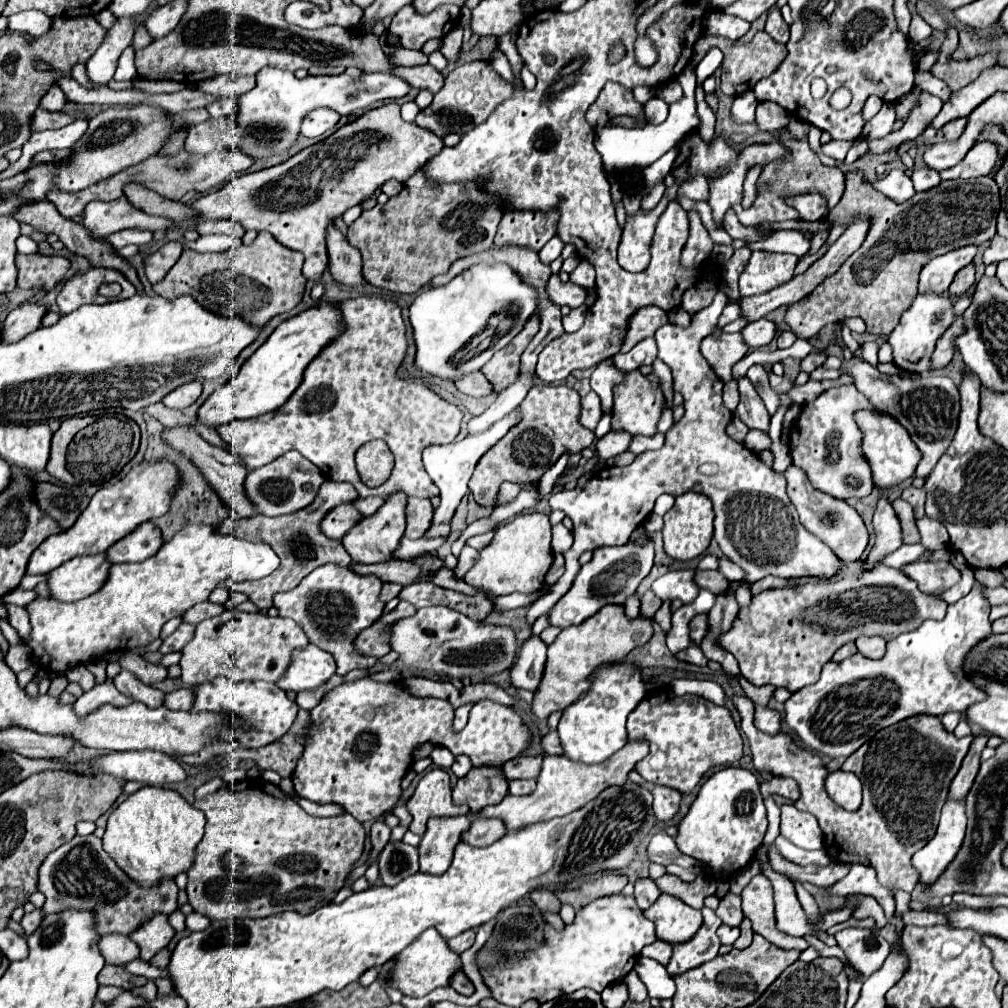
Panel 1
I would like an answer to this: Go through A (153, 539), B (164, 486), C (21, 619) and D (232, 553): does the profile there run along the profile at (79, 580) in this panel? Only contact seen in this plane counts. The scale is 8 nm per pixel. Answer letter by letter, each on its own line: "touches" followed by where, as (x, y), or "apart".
A: touches (107, 558)
B: touches (75, 557)
C: apart
D: touches (83, 597)

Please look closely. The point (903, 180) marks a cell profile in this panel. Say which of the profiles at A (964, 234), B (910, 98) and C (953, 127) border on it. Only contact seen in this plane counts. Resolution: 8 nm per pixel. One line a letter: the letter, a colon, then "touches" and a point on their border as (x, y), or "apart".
A: touches (890, 197)
B: apart
C: apart

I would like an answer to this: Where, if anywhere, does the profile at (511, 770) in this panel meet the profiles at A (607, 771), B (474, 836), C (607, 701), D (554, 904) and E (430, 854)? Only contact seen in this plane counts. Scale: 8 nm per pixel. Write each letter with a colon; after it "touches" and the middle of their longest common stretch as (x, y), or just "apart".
A: touches (541, 768)
B: apart
C: apart
D: apart
E: apart

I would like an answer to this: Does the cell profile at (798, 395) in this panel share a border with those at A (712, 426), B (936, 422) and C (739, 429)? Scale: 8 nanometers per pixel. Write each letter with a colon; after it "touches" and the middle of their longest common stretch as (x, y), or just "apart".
A: apart
B: touches (849, 375)
C: apart

